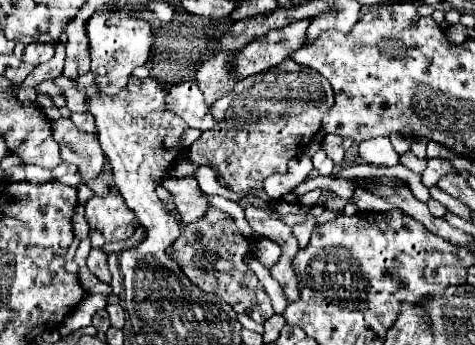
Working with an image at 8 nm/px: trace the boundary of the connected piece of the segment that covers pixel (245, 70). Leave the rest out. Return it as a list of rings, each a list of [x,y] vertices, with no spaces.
[[[311,18],[293,22],[283,28],[275,28],[269,34],[249,42],[235,56],[233,74],[239,78],[265,72],[273,66],[279,66],[291,52],[299,50],[305,42],[305,32],[311,24]]]

